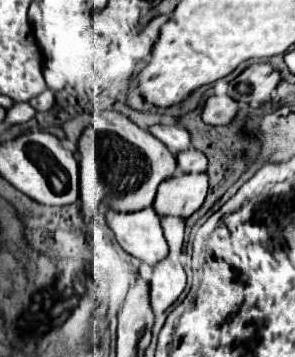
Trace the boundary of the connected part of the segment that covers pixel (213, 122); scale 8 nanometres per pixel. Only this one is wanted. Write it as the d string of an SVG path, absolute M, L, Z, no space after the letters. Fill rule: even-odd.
M212 96L208 98L202 110L202 120L210 126L226 126L234 120L236 114L238 114L238 104L230 96Z

